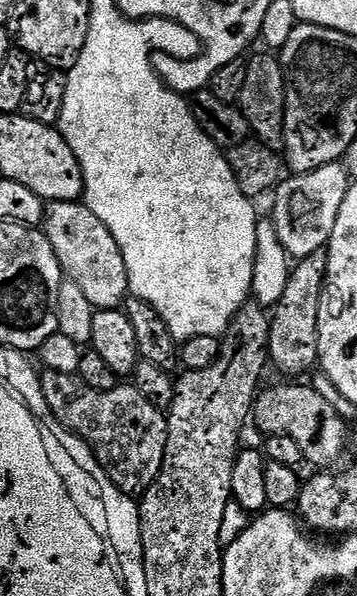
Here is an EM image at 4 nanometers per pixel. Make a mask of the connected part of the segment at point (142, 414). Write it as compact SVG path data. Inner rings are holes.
M62 372L62 380L70 380L70 400L66 400L66 404L58 404L58 396L54 396L54 404L48 404L48 410L68 432L81 436L87 442L102 440L102 448L106 452L114 448L114 460L102 460L106 477L126 496L141 497L162 469L168 442L167 413L152 406L152 402L148 402L148 398L144 398L144 394L133 386L119 386L111 393L97 392L75 373ZM110 404L114 407L114 424L110 424L110 416L106 413Z

